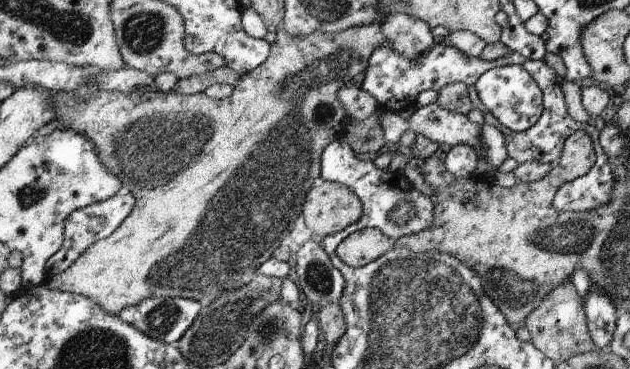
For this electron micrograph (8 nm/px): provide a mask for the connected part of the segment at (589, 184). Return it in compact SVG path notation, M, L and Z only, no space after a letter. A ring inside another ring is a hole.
M595 128L589 129L592 137L592 145L594 146L594 153L596 154L596 162L594 166L579 180L565 183L552 200L552 207L561 212L585 212L600 206L606 205L611 198L611 193L614 185L614 176L612 170L608 165L608 156L603 152L600 145L600 131Z

